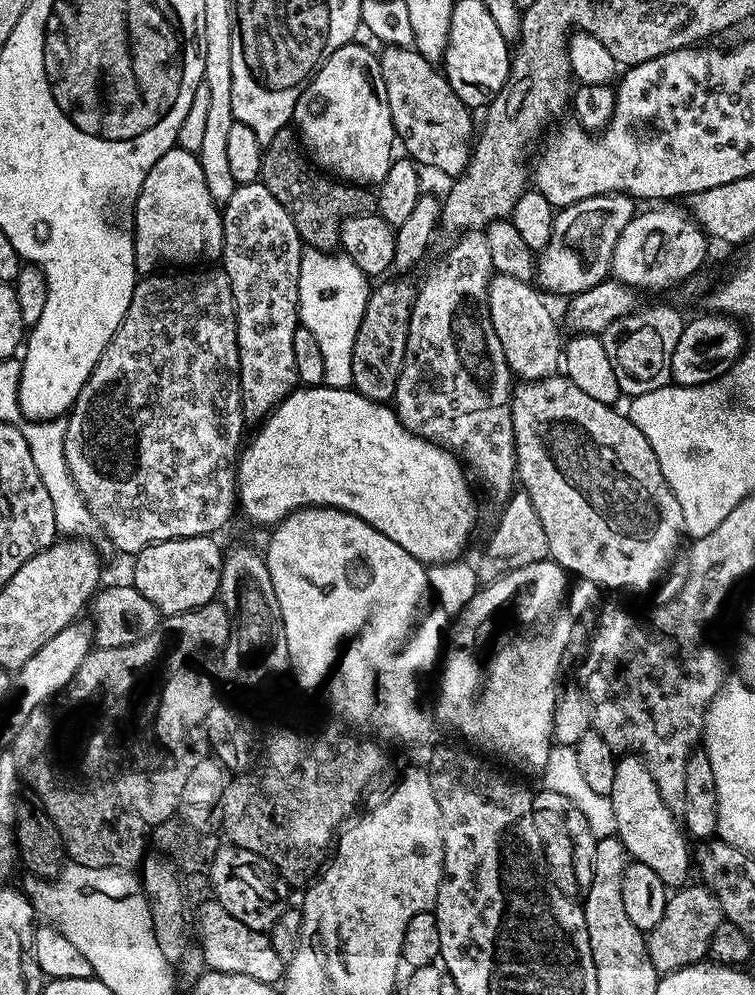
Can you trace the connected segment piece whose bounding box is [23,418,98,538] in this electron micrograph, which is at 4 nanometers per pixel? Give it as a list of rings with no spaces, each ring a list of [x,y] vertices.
[[[63,419],[28,420],[23,425],[24,437],[30,446],[30,458],[34,458],[34,466],[38,466],[38,478],[42,478],[42,486],[50,494],[50,502],[54,502],[54,522],[57,533],[68,538],[88,538],[97,531],[96,519],[90,514],[78,486],[74,486],[74,478],[66,466],[64,439],[66,423]]]

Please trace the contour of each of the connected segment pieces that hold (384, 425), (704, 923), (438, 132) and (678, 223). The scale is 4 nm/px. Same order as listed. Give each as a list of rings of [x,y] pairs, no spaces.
[[[300,386],[296,391],[290,393],[288,397],[276,407],[276,409],[264,417],[262,423],[255,429],[252,441],[243,445],[238,456],[236,465],[236,495],[238,497],[238,508],[248,520],[253,520],[256,524],[268,524],[275,526],[280,521],[285,520],[292,512],[297,512],[299,508],[341,508],[344,512],[354,514],[362,518],[374,530],[386,534],[390,542],[398,542],[406,554],[410,554],[416,560],[420,560],[425,566],[430,564],[444,564],[447,560],[455,560],[461,555],[463,548],[467,546],[468,539],[472,536],[472,531],[476,528],[476,496],[472,493],[472,488],[468,485],[469,473],[465,465],[455,452],[443,448],[433,440],[422,438],[414,434],[405,426],[396,414],[395,407],[387,403],[371,400],[362,395],[361,392],[352,388],[330,388],[327,386]]]
[[[692,882],[675,889],[668,897],[666,910],[662,910],[658,926],[654,926],[654,930],[646,936],[650,962],[657,974],[701,963],[708,955],[710,937],[714,930],[718,930],[721,919],[720,903],[703,883]]]
[[[385,47],[379,53],[380,73],[382,82],[386,86],[386,102],[390,106],[390,118],[396,131],[396,140],[404,143],[404,148],[409,157],[415,160],[417,165],[425,169],[433,168],[436,172],[445,172],[448,178],[455,178],[463,172],[468,164],[470,149],[474,144],[474,128],[472,132],[473,113],[454,94],[450,82],[444,77],[443,71],[434,69],[433,61],[427,60],[415,47],[393,48]]]
[[[664,202],[659,206],[652,206],[649,212],[641,211],[632,217],[632,220],[622,230],[618,238],[618,244],[614,246],[612,255],[611,275],[629,284],[632,288],[643,290],[643,288],[668,288],[671,284],[683,285],[689,277],[697,275],[708,256],[709,237],[704,235],[704,229],[692,219],[691,215],[683,207],[675,208],[672,202]]]

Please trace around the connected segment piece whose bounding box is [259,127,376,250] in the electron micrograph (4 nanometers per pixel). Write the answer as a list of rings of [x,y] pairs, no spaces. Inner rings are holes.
[[[291,127],[283,128],[278,130],[278,134],[274,134],[274,138],[270,138],[268,144],[263,145],[260,154],[259,183],[264,184],[266,190],[270,190],[270,194],[274,194],[278,202],[282,202],[282,206],[286,206],[286,214],[290,214],[301,241],[307,247],[332,250],[340,243],[340,224],[344,217],[372,212],[376,207],[376,193],[359,184],[349,184],[339,178],[333,178],[315,167],[308,168],[308,164],[310,165],[309,157],[302,151],[302,144],[297,133]]]

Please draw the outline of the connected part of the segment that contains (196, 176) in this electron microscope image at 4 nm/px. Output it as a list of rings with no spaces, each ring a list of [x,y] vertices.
[[[179,146],[171,148],[150,166],[150,174],[146,174],[146,182],[142,182],[142,190],[136,199],[136,271],[152,274],[165,266],[196,266],[201,262],[219,261],[223,255],[222,212],[210,198],[197,153]]]

